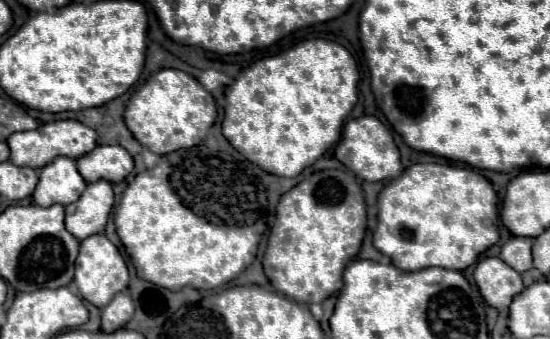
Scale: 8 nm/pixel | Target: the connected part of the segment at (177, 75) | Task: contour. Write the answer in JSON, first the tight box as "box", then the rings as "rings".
{"box":[125,69,217,155],"rings":[[[161,69],[159,73],[151,75],[125,107],[127,129],[141,145],[159,155],[201,145],[207,131],[215,123],[215,117],[217,107],[211,93],[205,91],[195,77],[179,69]]]}

